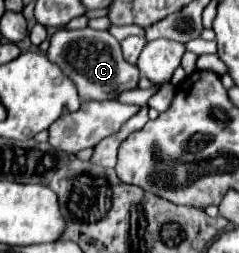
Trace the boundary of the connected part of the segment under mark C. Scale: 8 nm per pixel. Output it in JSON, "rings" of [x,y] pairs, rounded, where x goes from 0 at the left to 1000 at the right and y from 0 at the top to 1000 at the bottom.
{"rings":[[[377,107],[318,115],[318,123],[243,115],[209,146],[201,233],[226,257],[243,257],[276,304],[293,304],[343,399],[377,399],[377,391],[427,399],[452,391],[452,375],[485,375],[502,360],[577,344],[577,304],[586,304],[577,265],[527,249],[502,202],[502,170],[452,123],[393,123]]]}

